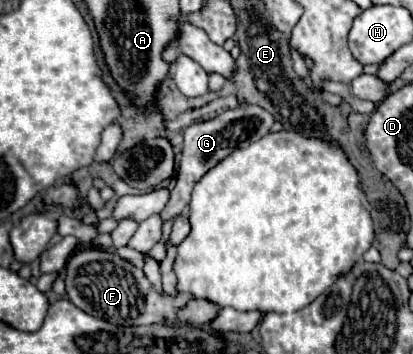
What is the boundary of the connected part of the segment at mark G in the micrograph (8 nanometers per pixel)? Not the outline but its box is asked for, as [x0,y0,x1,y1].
[160,105,274,219]

